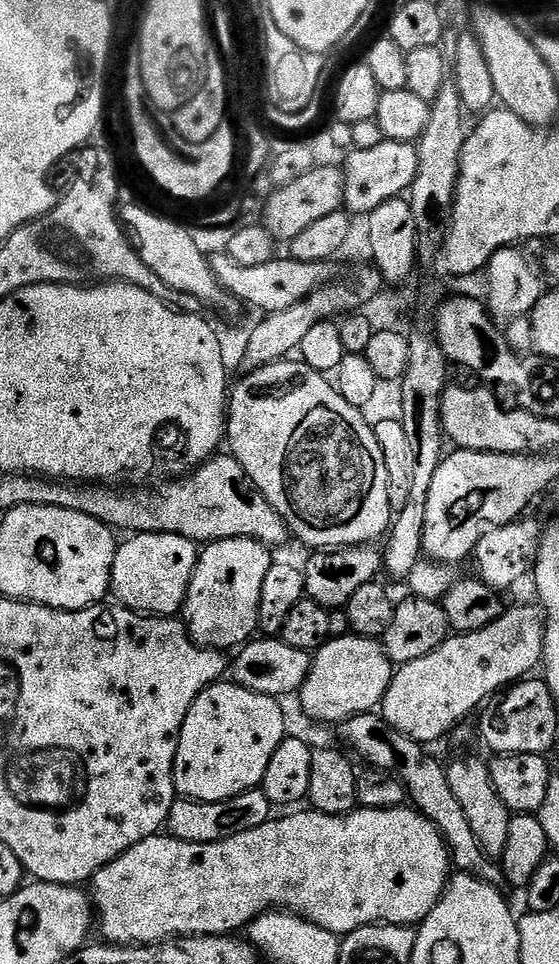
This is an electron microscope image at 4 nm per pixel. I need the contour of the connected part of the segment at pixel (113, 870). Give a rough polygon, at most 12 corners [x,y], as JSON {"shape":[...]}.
{"shape":[[415,807],[171,834],[98,870],[110,944],[266,912],[419,925],[453,871]]}

